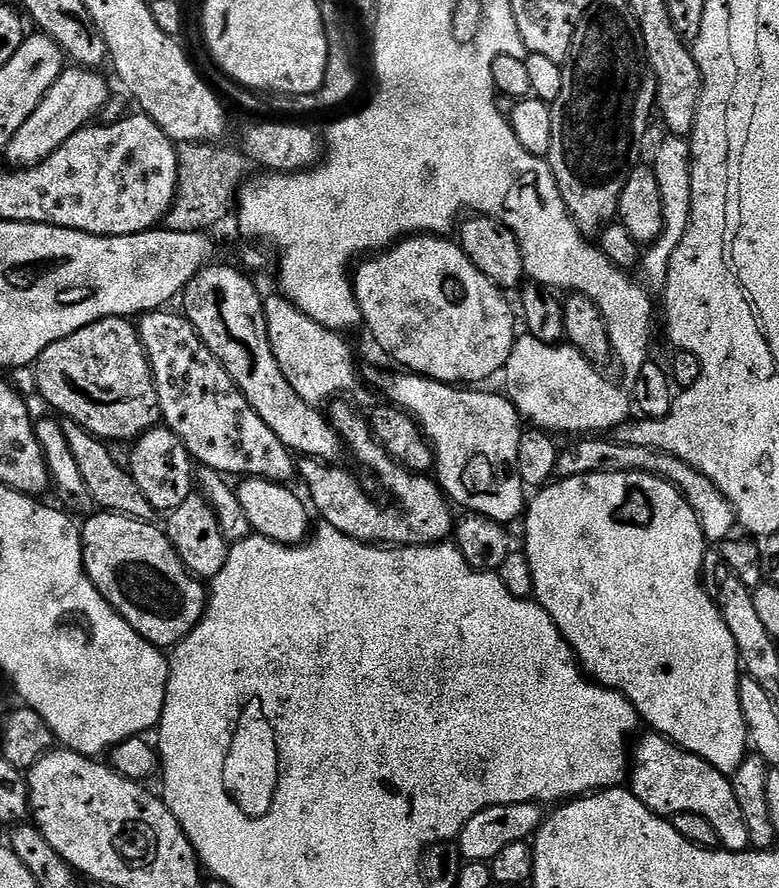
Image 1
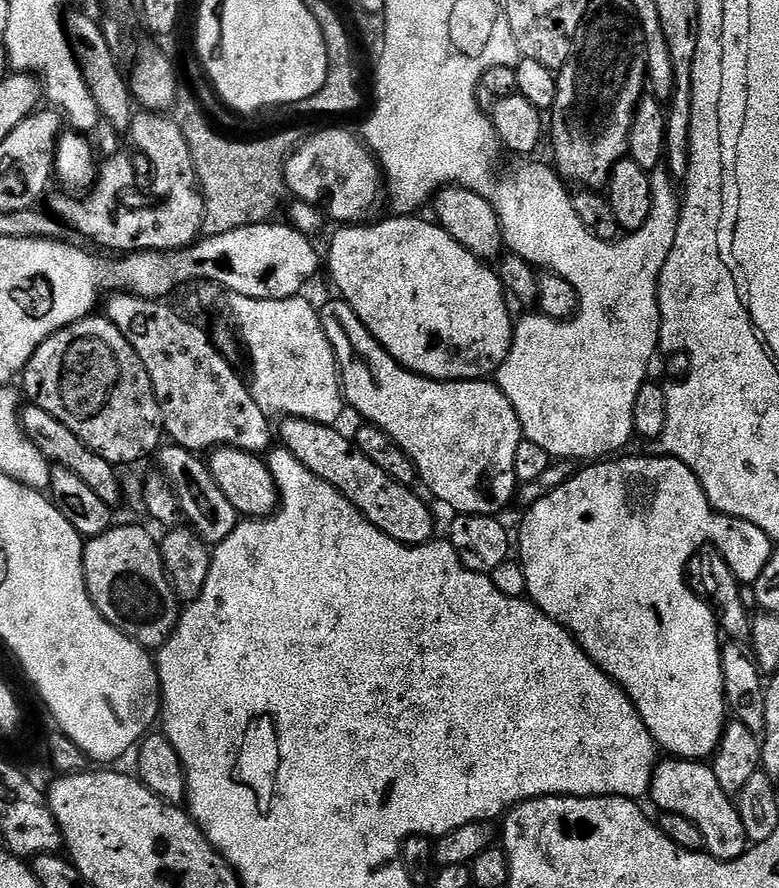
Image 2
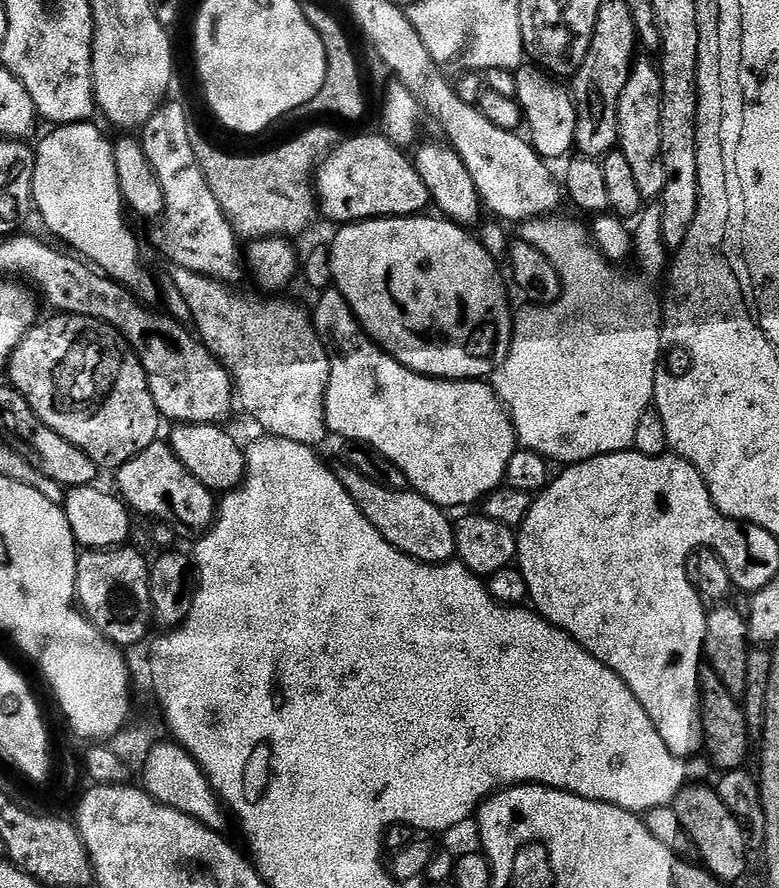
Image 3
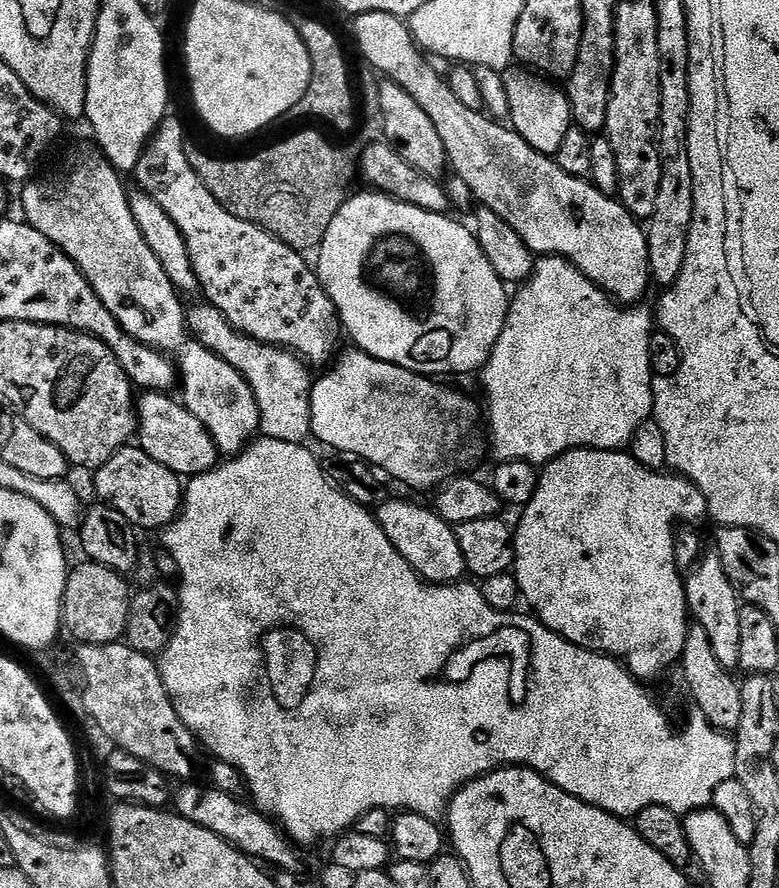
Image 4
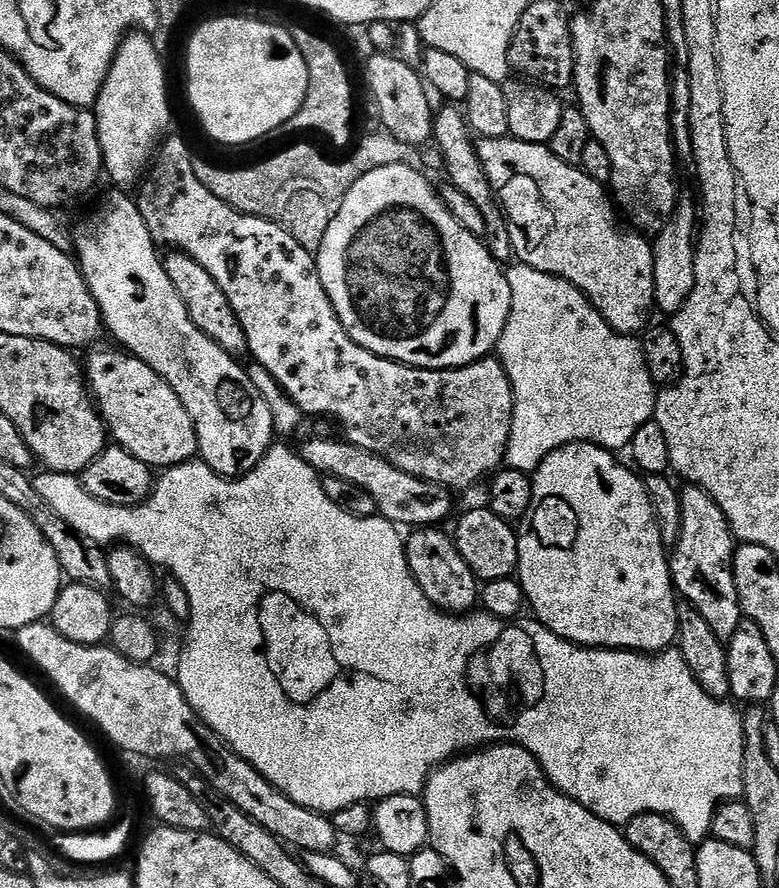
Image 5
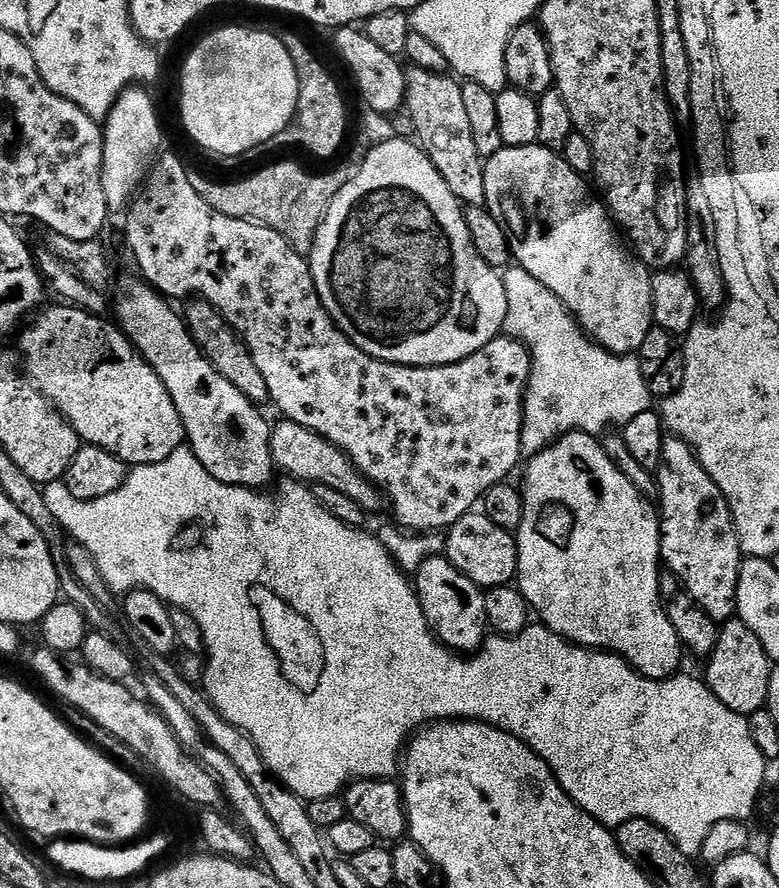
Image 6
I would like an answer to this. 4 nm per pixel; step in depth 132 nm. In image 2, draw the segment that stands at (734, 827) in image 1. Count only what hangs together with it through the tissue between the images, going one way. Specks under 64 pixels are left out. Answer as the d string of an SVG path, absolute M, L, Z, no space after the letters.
M679 758L661 759L652 776L650 800L660 807L661 813L673 812L682 814L682 818L690 818L690 822L702 830L708 855L715 856L717 860L737 860L750 847L739 807L733 797L722 790L714 770L707 763Z

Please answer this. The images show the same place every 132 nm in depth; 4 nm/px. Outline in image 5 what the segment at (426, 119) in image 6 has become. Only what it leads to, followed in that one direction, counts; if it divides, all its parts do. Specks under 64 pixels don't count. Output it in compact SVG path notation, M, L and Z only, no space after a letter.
M444 106L444 108L435 113L434 116L434 144L440 148L445 155L445 168L447 183L453 184L474 206L478 206L479 213L486 224L486 243L492 257L501 262L508 262L513 259L512 239L508 233L509 223L488 185L486 170L482 166L480 156L476 152L474 145L474 136L468 127L468 121L461 109L456 106Z

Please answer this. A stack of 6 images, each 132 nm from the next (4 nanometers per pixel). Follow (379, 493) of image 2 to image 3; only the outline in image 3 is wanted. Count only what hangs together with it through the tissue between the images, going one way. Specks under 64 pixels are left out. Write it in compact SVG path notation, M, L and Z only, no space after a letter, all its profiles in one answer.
M341 467L338 475L342 486L354 498L354 502L362 510L362 514L376 527L399 552L405 552L413 561L423 562L428 566L444 566L448 559L456 556L456 534L453 521L448 521L449 513L425 496L411 490L384 488L366 478L357 468Z

